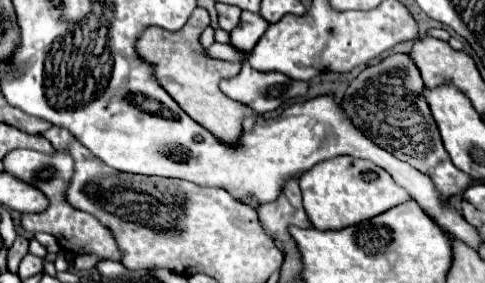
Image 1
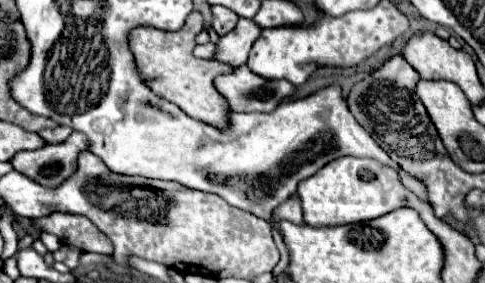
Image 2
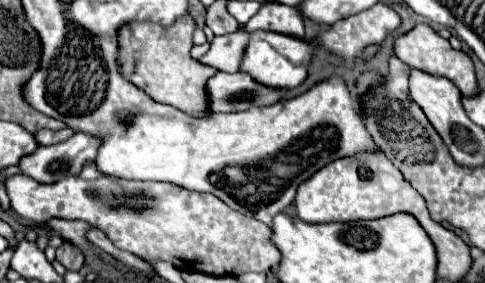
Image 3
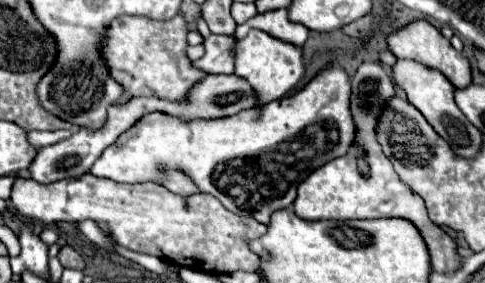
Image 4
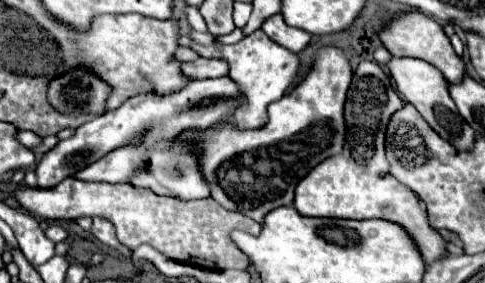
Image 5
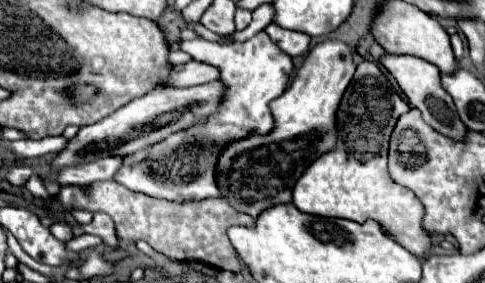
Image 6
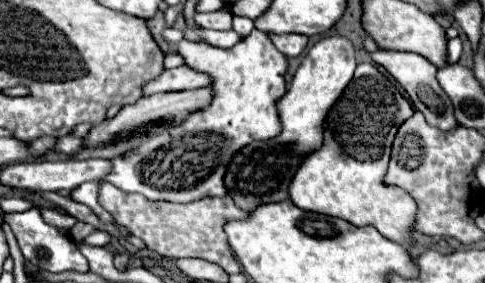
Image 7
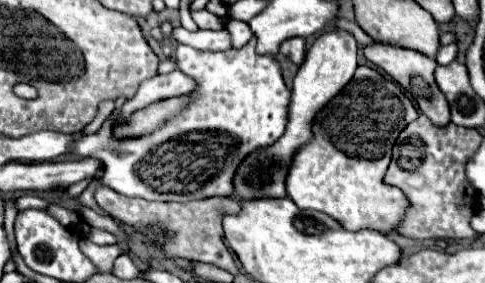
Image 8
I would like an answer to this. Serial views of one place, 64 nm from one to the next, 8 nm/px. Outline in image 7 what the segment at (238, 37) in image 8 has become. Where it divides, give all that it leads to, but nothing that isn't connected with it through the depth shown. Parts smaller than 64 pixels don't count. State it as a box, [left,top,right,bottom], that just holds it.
[234,16,254,36]

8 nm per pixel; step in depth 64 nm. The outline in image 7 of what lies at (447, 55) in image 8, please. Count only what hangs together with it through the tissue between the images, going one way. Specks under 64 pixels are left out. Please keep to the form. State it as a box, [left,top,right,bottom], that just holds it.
[448,37,462,62]

